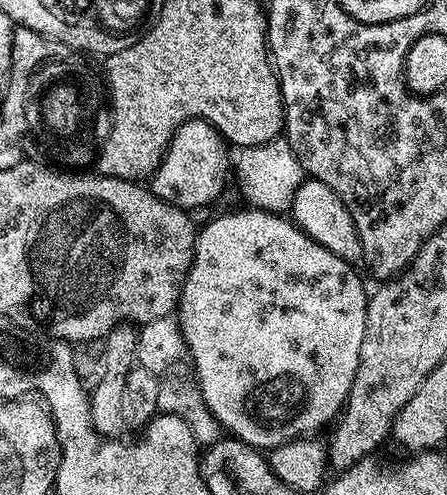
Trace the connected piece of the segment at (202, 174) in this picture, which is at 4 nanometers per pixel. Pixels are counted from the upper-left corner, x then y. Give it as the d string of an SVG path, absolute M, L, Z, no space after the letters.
M187 121L178 127L178 131L168 144L160 166L150 178L152 194L167 205L176 205L185 211L200 209L208 205L224 189L228 181L228 152L220 132L205 121Z

